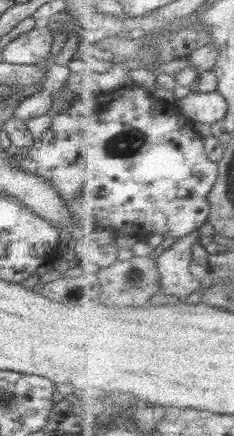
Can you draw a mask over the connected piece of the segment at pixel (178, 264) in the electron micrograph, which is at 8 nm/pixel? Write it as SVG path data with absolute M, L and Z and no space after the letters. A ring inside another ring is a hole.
M199 231L179 237L178 240L158 259L159 268L163 274L162 293L180 298L181 302L187 300L194 292L204 289L204 284L192 274L195 246L202 238Z

